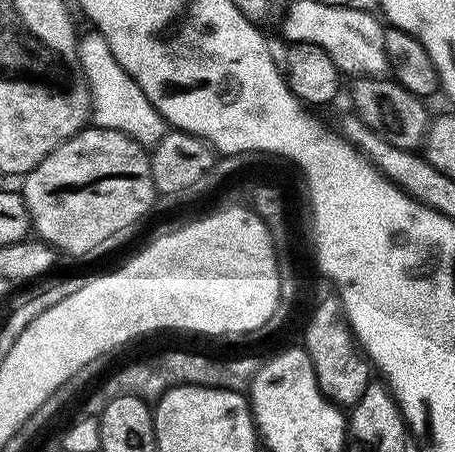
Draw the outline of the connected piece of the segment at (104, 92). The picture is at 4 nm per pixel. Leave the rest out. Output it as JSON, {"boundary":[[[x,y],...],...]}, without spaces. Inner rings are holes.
{"boundary":[[[93,29],[90,35],[82,34],[77,44],[77,62],[80,70],[85,72],[85,82],[89,84],[89,97],[91,100],[91,119],[98,127],[106,127],[112,131],[121,131],[130,135],[136,143],[146,149],[157,146],[165,136],[167,124],[165,118],[151,105],[151,101],[139,89],[139,85],[115,61],[111,53],[111,45],[101,32]]]}

